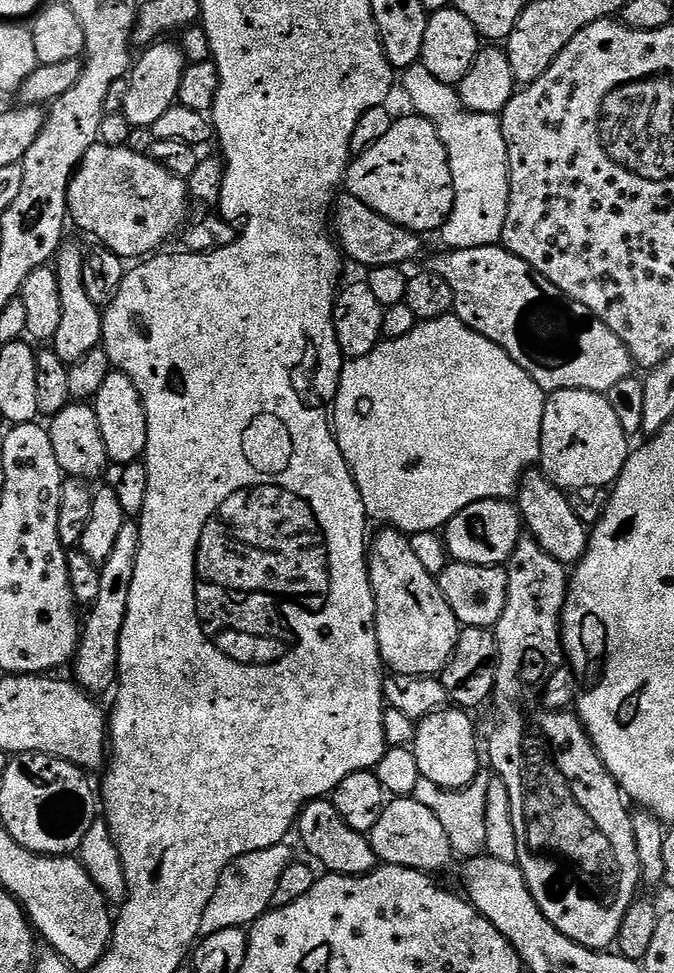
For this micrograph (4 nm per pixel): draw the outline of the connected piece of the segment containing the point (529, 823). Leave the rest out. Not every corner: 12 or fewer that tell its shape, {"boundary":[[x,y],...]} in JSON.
{"boundary":[[531,538],[494,629],[518,865],[542,914],[617,943],[642,888],[629,801],[575,711],[561,663],[570,572]]}

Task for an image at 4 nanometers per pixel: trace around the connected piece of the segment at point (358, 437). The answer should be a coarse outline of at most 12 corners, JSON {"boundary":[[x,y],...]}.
{"boundary":[[454,314],[345,363],[373,521],[443,529],[539,461],[546,393]]}

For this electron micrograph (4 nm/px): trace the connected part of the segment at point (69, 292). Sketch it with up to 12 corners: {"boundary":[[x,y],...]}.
{"boundary":[[85,249],[54,257],[62,319],[50,347],[66,365],[101,347],[101,305],[86,294]]}

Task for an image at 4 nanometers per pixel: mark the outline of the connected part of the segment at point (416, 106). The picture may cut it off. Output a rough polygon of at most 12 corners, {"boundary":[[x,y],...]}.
{"boundary":[[422,63],[411,111],[438,130],[454,178],[445,249],[499,245],[508,151],[499,115],[469,112]]}

